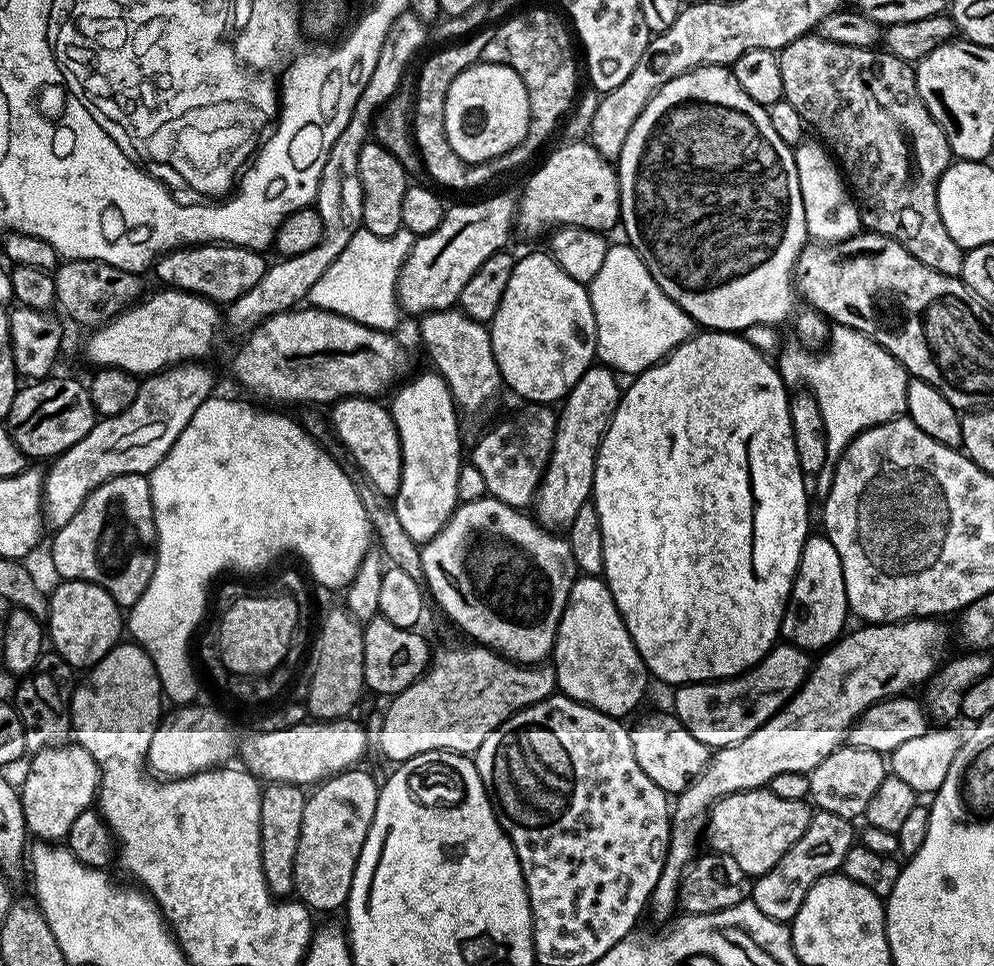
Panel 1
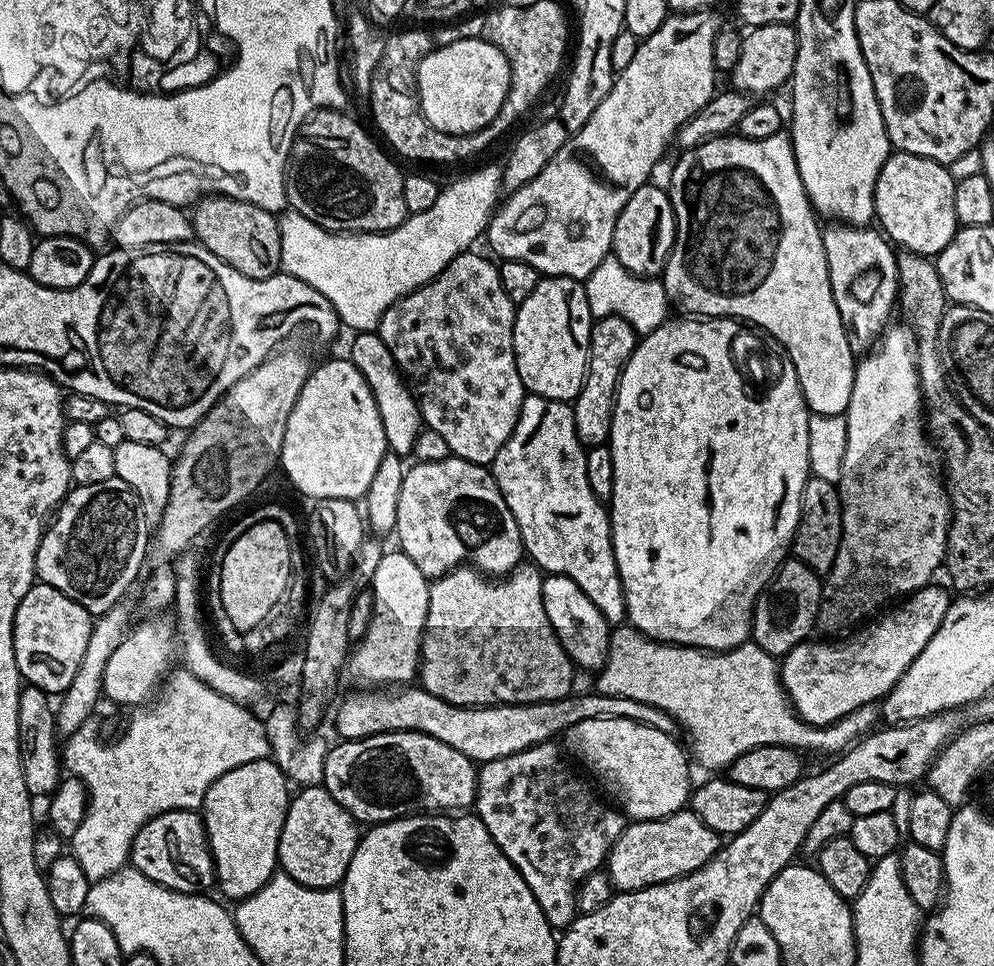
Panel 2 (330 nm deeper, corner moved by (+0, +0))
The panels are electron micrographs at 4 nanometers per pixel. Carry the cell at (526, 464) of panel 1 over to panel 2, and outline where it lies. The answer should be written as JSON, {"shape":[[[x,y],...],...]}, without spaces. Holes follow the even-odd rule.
{"shape":[[[531,394],[525,395],[522,402],[522,410],[518,414],[518,422],[514,426],[510,438],[502,446],[502,450],[498,450],[498,454],[492,459],[490,471],[492,477],[496,479],[496,489],[500,491],[502,498],[506,498],[506,506],[510,506],[510,514],[514,514],[514,522],[518,522],[518,530],[522,534],[522,542],[524,543],[527,559],[545,573],[553,576],[565,576],[574,582],[578,582],[578,586],[582,586],[583,592],[586,593],[586,598],[590,598],[590,602],[594,602],[594,606],[598,606],[598,610],[602,610],[602,614],[608,619],[609,625],[619,626],[625,623],[624,591],[622,590],[622,582],[620,581],[618,566],[614,558],[610,512],[600,499],[596,497],[594,490],[590,490],[590,481],[586,479],[586,445],[580,441],[576,433],[572,404]]]}

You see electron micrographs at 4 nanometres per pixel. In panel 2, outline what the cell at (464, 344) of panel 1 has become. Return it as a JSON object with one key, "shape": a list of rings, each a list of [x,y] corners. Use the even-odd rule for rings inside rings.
{"shape":[[[476,250],[456,256],[430,282],[403,296],[382,314],[378,335],[400,367],[420,405],[421,421],[446,438],[449,453],[466,462],[491,465],[518,422],[526,395],[514,354],[514,322],[517,305],[502,290],[500,269]]]}

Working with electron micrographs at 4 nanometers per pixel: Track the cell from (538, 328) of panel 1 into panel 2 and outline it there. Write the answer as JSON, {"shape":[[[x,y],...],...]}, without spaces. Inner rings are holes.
{"shape":[[[544,276],[538,286],[518,305],[514,322],[514,354],[525,393],[575,401],[588,373],[588,347],[594,317],[586,302],[583,283],[565,276]]]}

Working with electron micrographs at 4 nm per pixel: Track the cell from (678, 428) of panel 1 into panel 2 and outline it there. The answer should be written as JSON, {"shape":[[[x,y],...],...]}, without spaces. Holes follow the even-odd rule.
{"shape":[[[684,318],[688,320],[669,319],[658,330],[654,330],[648,336],[643,337],[637,343],[634,354],[626,362],[624,373],[620,376],[620,384],[616,387],[616,404],[612,407],[612,435],[610,447],[614,458],[614,490],[610,501],[610,519],[612,521],[612,545],[614,546],[614,558],[618,566],[618,574],[624,591],[624,611],[627,623],[637,628],[641,634],[649,640],[658,640],[661,644],[681,644],[683,648],[702,648],[705,652],[728,652],[737,648],[739,644],[749,643],[752,635],[752,611],[756,605],[756,599],[767,588],[777,568],[784,563],[792,547],[792,539],[796,533],[796,527],[800,521],[800,499],[804,483],[809,478],[808,470],[808,403],[804,401],[804,391],[800,385],[800,379],[792,360],[783,348],[776,346],[764,348],[765,337],[749,330],[741,321],[735,318]]]}

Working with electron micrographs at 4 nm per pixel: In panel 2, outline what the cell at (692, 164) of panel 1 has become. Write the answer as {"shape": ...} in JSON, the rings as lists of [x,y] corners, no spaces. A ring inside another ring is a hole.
{"shape":[[[783,131],[776,132],[770,138],[762,138],[761,140],[751,140],[745,136],[739,134],[729,134],[727,136],[715,136],[713,140],[703,140],[698,146],[693,148],[683,149],[679,153],[681,156],[677,158],[676,165],[672,168],[672,185],[667,185],[666,191],[668,197],[672,199],[672,209],[674,210],[674,218],[676,219],[676,237],[674,238],[674,246],[670,250],[668,255],[668,261],[664,267],[662,273],[662,283],[666,294],[668,295],[669,301],[673,305],[681,304],[685,308],[685,313],[693,314],[698,318],[735,318],[741,322],[747,322],[749,325],[755,326],[757,329],[763,330],[769,337],[770,335],[776,339],[775,343],[779,347],[783,348],[787,352],[788,357],[792,360],[792,365],[796,368],[796,373],[800,379],[800,385],[804,391],[804,401],[808,403],[809,413],[818,416],[842,416],[848,411],[850,406],[850,390],[854,390],[854,374],[856,373],[856,361],[857,357],[850,350],[850,342],[846,338],[846,330],[842,326],[842,318],[838,314],[838,306],[834,306],[834,294],[830,290],[830,274],[828,273],[828,263],[826,262],[826,250],[824,249],[824,237],[822,235],[821,225],[816,225],[816,220],[818,221],[817,213],[814,211],[812,204],[808,201],[808,195],[806,190],[802,186],[802,178],[798,174],[798,166],[796,165],[796,159],[794,158],[794,150],[792,149],[792,141]]]}

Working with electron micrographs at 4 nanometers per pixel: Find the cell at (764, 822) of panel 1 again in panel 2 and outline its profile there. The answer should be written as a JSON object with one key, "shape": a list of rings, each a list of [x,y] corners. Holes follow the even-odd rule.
{"shape":[[[681,810],[666,818],[629,823],[610,850],[606,871],[613,889],[633,892],[698,870],[721,847],[721,837],[696,812]]]}

